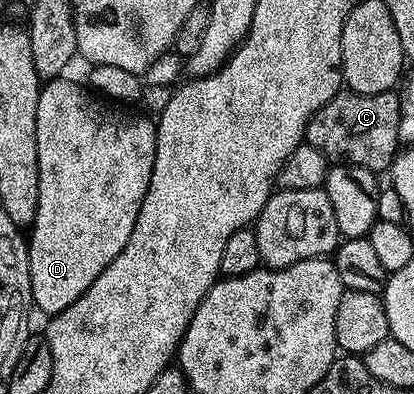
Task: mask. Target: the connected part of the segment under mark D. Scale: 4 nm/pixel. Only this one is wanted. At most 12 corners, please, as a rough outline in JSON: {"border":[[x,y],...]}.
{"border":[[62,76],[37,99],[27,258],[46,315],[133,235],[156,122]]}

